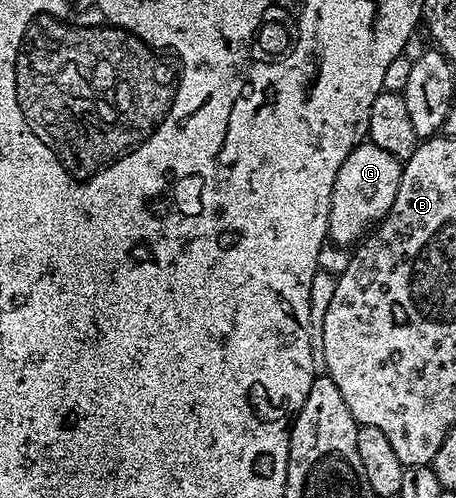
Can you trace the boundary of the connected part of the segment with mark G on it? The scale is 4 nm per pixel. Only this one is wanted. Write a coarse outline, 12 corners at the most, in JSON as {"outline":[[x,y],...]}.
{"outline":[[359,143],[337,174],[329,239],[364,240],[393,210],[402,160]]}

